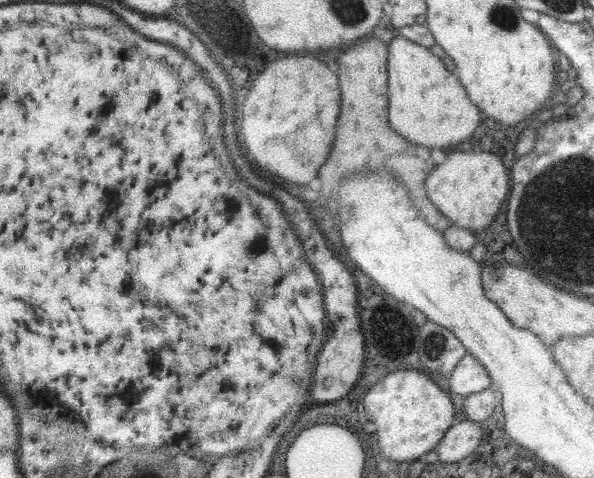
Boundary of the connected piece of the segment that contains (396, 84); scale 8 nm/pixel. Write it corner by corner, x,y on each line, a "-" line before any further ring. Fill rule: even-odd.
399,34
387,46
388,122
394,132
426,148
454,148
460,142
476,138
474,134
480,134
478,124
482,124
483,114
440,57

